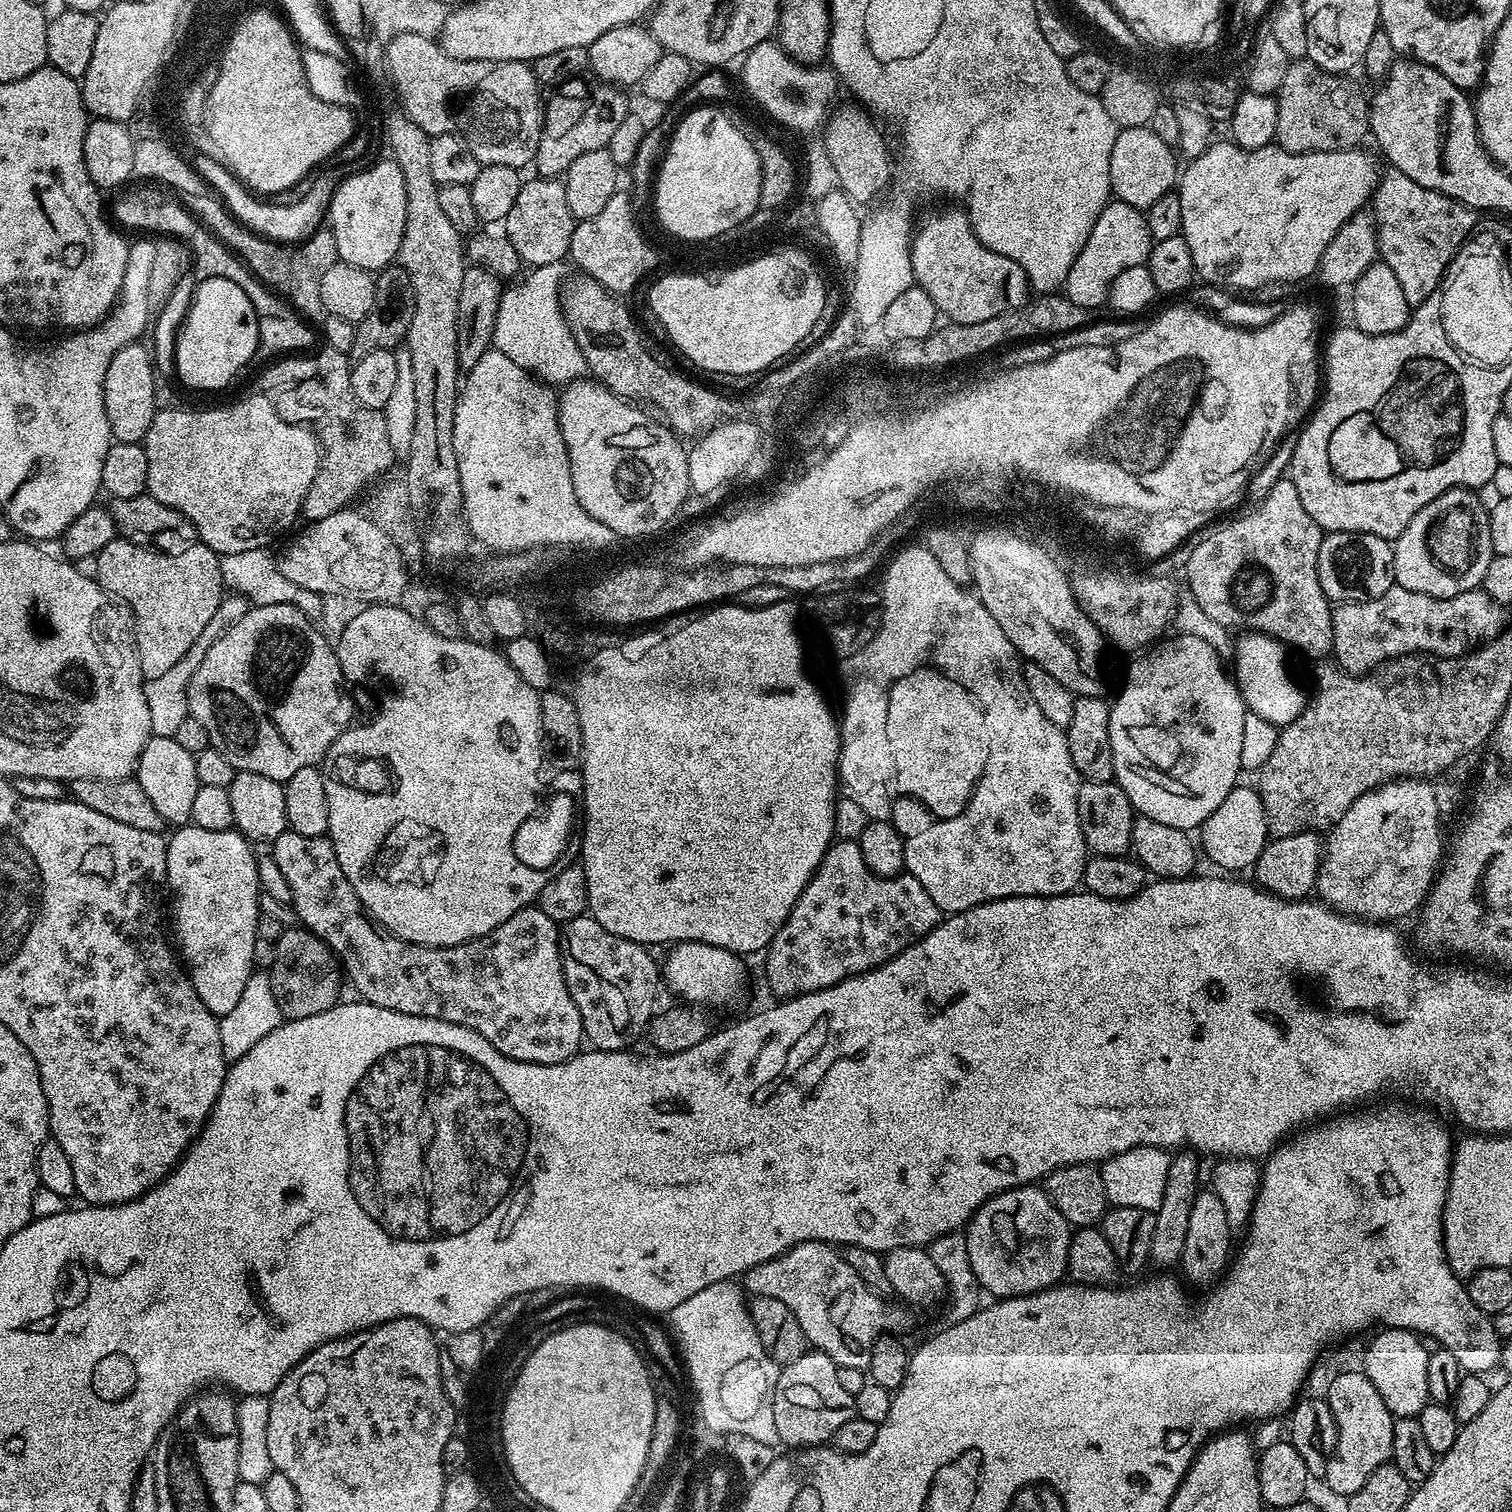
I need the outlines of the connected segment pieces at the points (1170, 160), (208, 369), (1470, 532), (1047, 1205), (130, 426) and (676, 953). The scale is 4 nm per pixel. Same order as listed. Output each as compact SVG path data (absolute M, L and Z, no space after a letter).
M1151 127L1119 129L1114 142L1114 150L1110 150L1112 196L1135 208L1147 210L1150 206L1154 206L1154 202L1158 202L1158 198L1162 198L1162 194L1171 192L1177 187L1178 168L1176 172L1176 160L1178 161L1178 156L1173 145L1162 142L1162 138L1158 138L1158 134L1154 134Z
M213 276L197 285L184 329L176 340L174 372L188 388L224 388L255 357L260 317L250 298L242 294L242 286Z
M1452 488L1422 506L1394 542L1395 587L1434 598L1454 598L1480 588L1493 558L1488 508L1470 488Z
M1040 1186L1011 1188L992 1196L972 1215L964 1232L973 1274L992 1298L1025 1296L1065 1279L1073 1229Z
M144 342L127 344L118 350L118 354L114 354L114 358L110 358L104 383L104 405L115 443L139 444L146 438L150 422L154 422L158 411L154 400L154 380L157 375L153 353L148 353Z
M692 940L677 943L668 950L668 957L662 960L662 980L667 991L669 988L670 991L677 992L684 999L681 1001L692 1006L707 1006L712 1009L720 1008L743 994L744 972L740 969L741 957L737 953L728 948L723 949Z

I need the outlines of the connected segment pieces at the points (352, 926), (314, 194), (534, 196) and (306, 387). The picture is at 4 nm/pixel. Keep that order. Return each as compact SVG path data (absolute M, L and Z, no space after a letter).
M289 830L283 832L280 837L272 841L270 854L278 862L278 870L282 870L282 875L285 876L286 882L290 882L290 894L292 895L291 905L296 910L297 921L303 927L307 928L309 932L312 932L320 940L324 941L336 953L347 979L348 976L352 979L353 986L364 995L361 997L367 1003L377 1004L383 1008L401 1012L402 1014L429 1016L435 1020L445 1020L446 1022L454 1022L455 1024L472 1028L478 1034L485 1036L494 1046L494 1050L506 1054L506 1058L514 1058L522 1062L564 1064L570 1057L577 1055L581 1051L586 1037L584 1035L584 1027L582 1026L582 1018L578 1014L578 1006L574 1006L574 998L570 998L568 987L564 981L564 962L560 950L560 928L558 927L557 921L552 920L550 914L542 914L542 910L538 906L529 906L518 910L518 914L506 918L506 922L502 922L490 934L486 934L478 940L467 940L465 944L455 944L449 948L431 948L429 944L408 944L405 940L397 938L394 933L384 931L369 916L368 911L362 906L358 894L354 894L354 890L350 886L346 874L342 874L342 866L338 866L338 854L334 854L334 846L327 835L307 836L306 834L298 834Z
M200 154L193 161L193 167L204 182L212 189L223 202L230 214L247 229L282 244L296 244L307 240L313 233L321 229L322 222L327 219L328 210L332 204L336 180L330 176L318 177L312 188L299 200L288 204L274 204L258 198L252 200L244 190L226 174L222 172L223 163L213 155Z
M525 179L521 183L518 199L514 201L510 214L506 214L502 221L502 232L507 236L510 246L514 246L521 261L532 268L561 263L569 255L568 247L577 225L570 214L570 206L566 203L563 179L535 179Z
M327 346L321 348L317 356L300 354L295 358L280 358L269 363L265 367L268 369L260 376L259 388L259 391L271 400L276 407L276 413L284 420L307 422L316 433L316 440L320 444L320 469L314 482L310 482L310 490L306 490L306 498L300 507L300 516L308 522L327 518L336 511L347 509L353 503L351 500L367 484L375 485L380 480L379 476L391 466L392 460L394 461L383 411L362 406L362 402L358 402L354 394L349 357Z

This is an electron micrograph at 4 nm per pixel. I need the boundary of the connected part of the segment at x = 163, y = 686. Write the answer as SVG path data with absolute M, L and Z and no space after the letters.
M228 594L220 601L220 604L210 621L206 622L205 629L198 634L198 638L194 641L194 645L190 646L190 650L183 655L183 658L164 674L160 674L158 678L147 679L144 685L144 693L146 694L146 702L150 708L151 728L155 736L170 737L178 730L179 724L188 716L188 686L190 678L194 676L195 670L202 664L202 659L206 656L206 650L210 648L226 632L230 630L235 623L243 617L249 610L249 601L237 594Z

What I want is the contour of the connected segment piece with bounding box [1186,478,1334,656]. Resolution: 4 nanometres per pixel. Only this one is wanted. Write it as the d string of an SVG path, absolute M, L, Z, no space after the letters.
M1290 478L1280 480L1264 496L1264 501L1253 512L1216 528L1205 540L1196 540L1194 554L1186 569L1187 591L1210 614L1210 618L1220 620L1232 612L1232 599L1241 596L1244 600L1264 600L1264 605L1256 612L1255 627L1266 635L1274 637L1289 649L1297 648L1308 656L1324 656L1332 652L1333 605L1318 582L1318 550L1325 533L1306 514L1302 498L1298 498L1298 486Z

